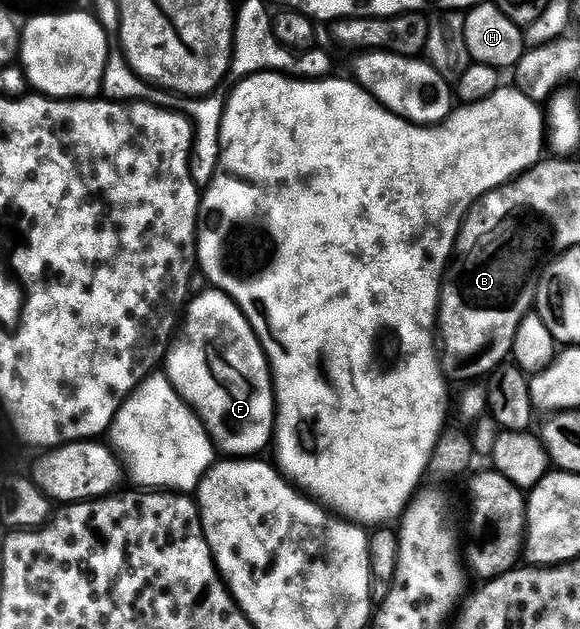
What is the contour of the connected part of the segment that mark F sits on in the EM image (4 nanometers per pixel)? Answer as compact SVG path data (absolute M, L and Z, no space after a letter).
M208 290L190 299L179 324L179 335L172 341L163 361L164 371L185 403L205 423L214 445L229 458L253 458L275 440L277 393L273 389L273 369L263 346L241 313L241 308L226 292Z

